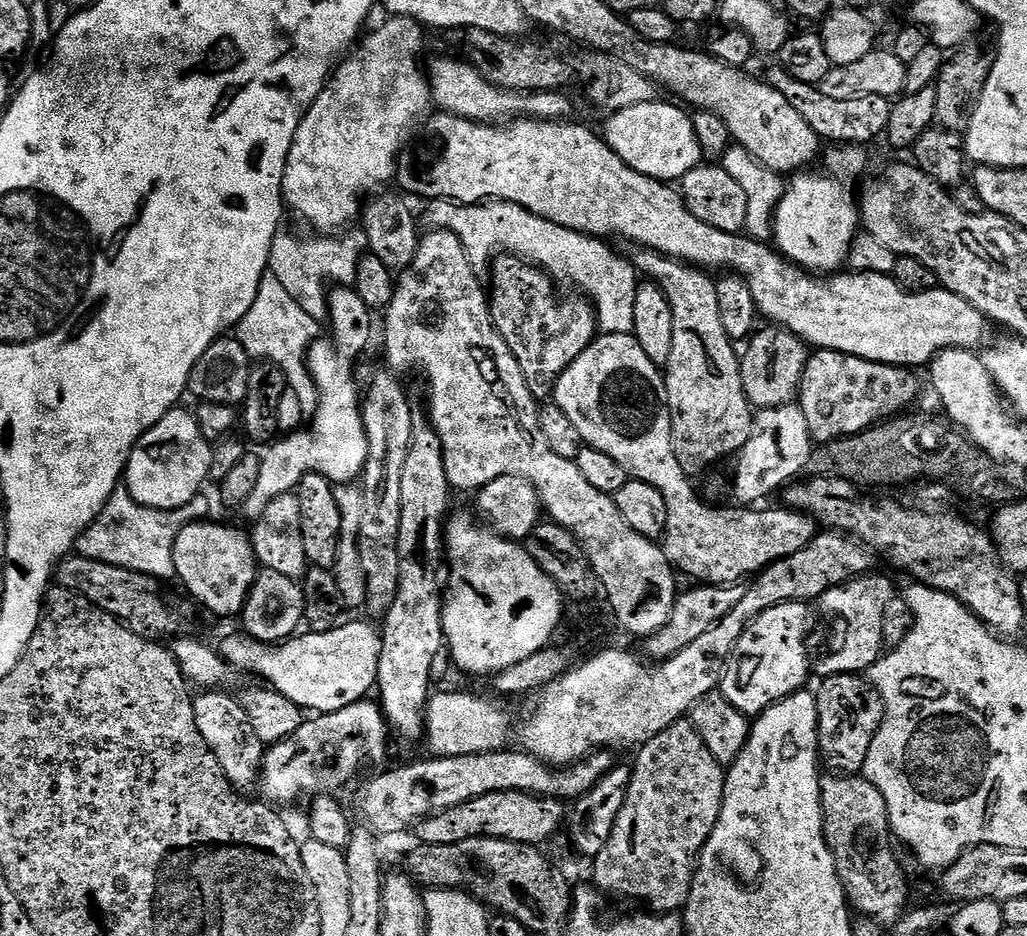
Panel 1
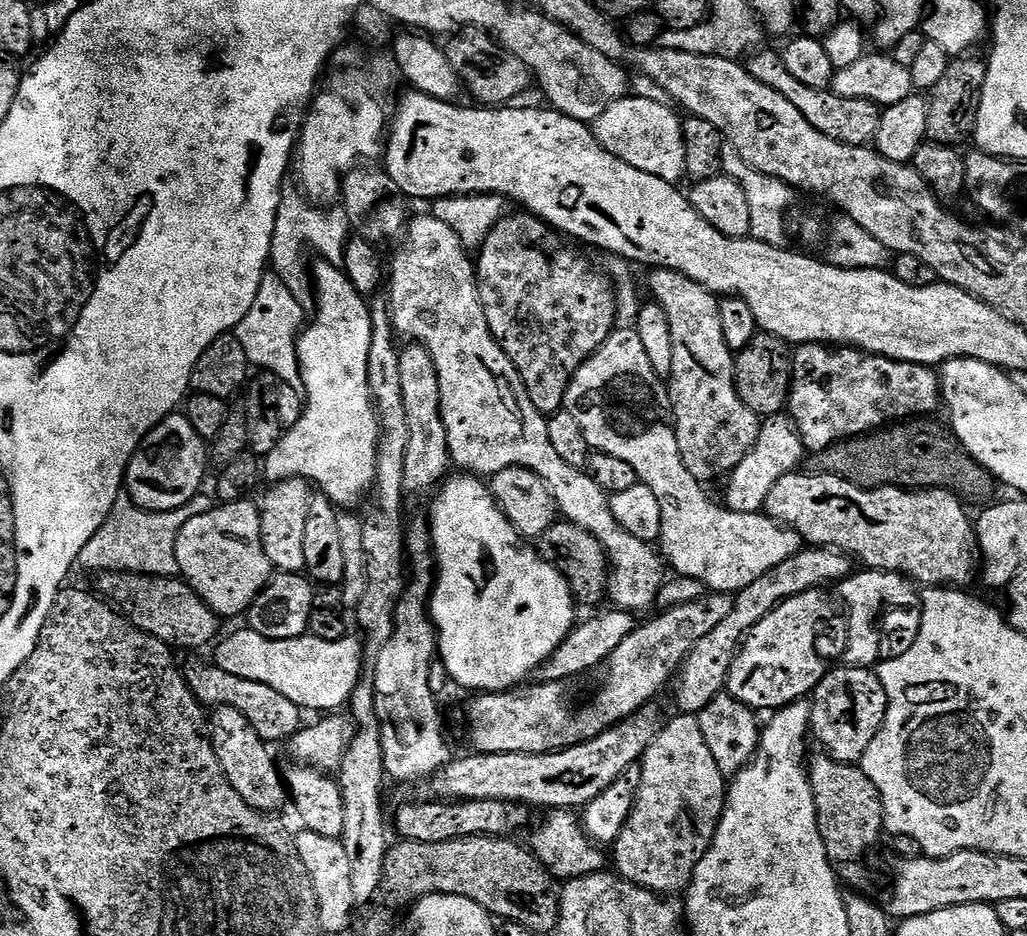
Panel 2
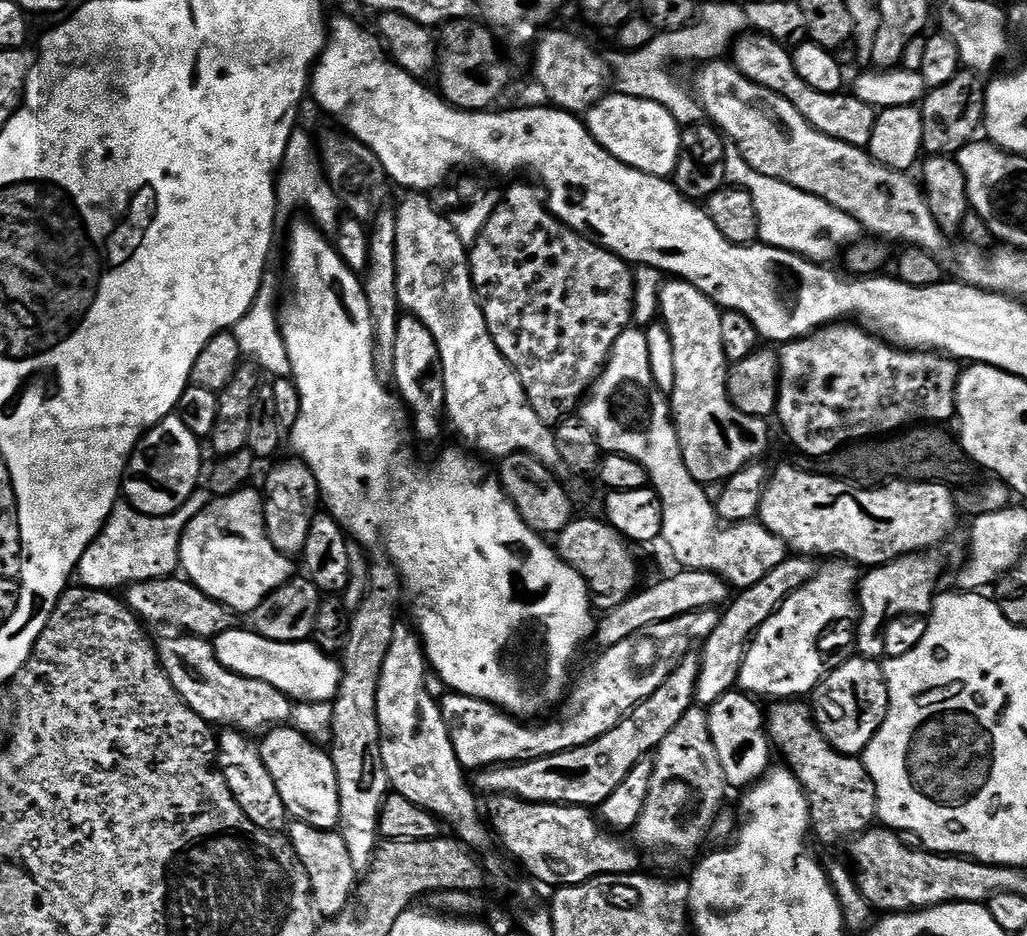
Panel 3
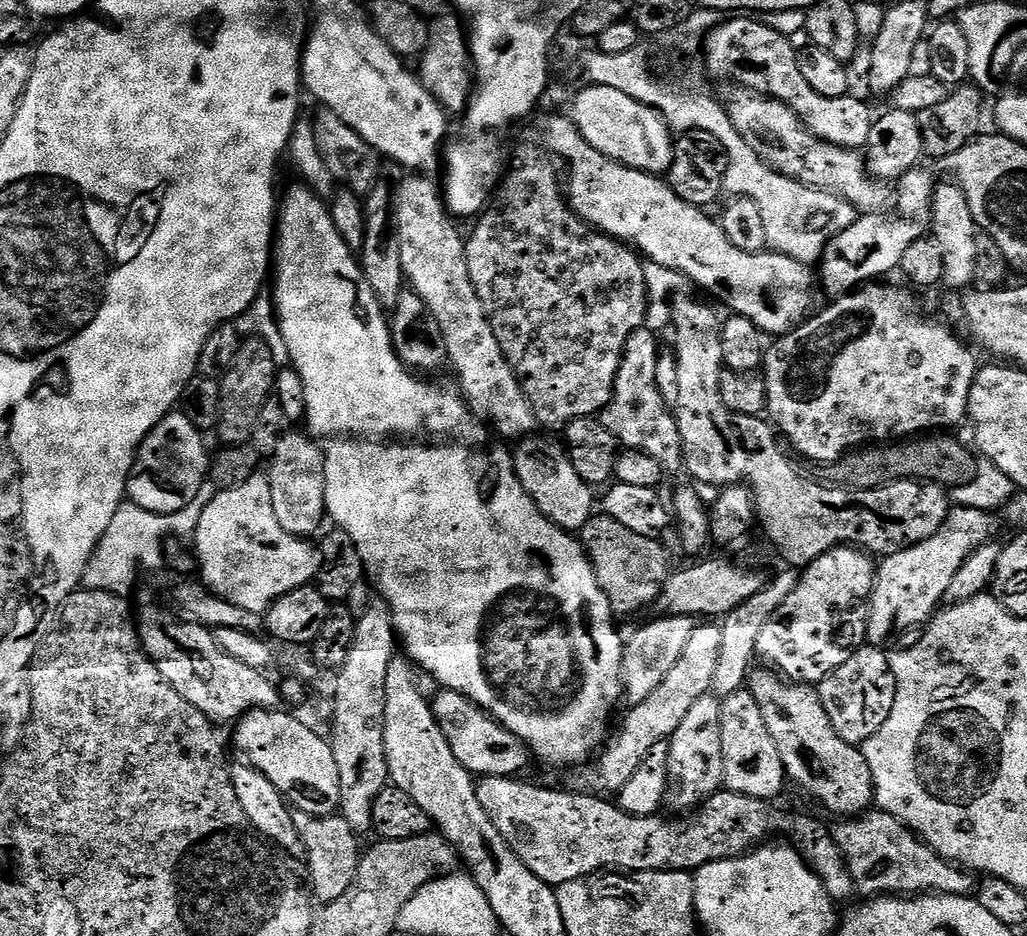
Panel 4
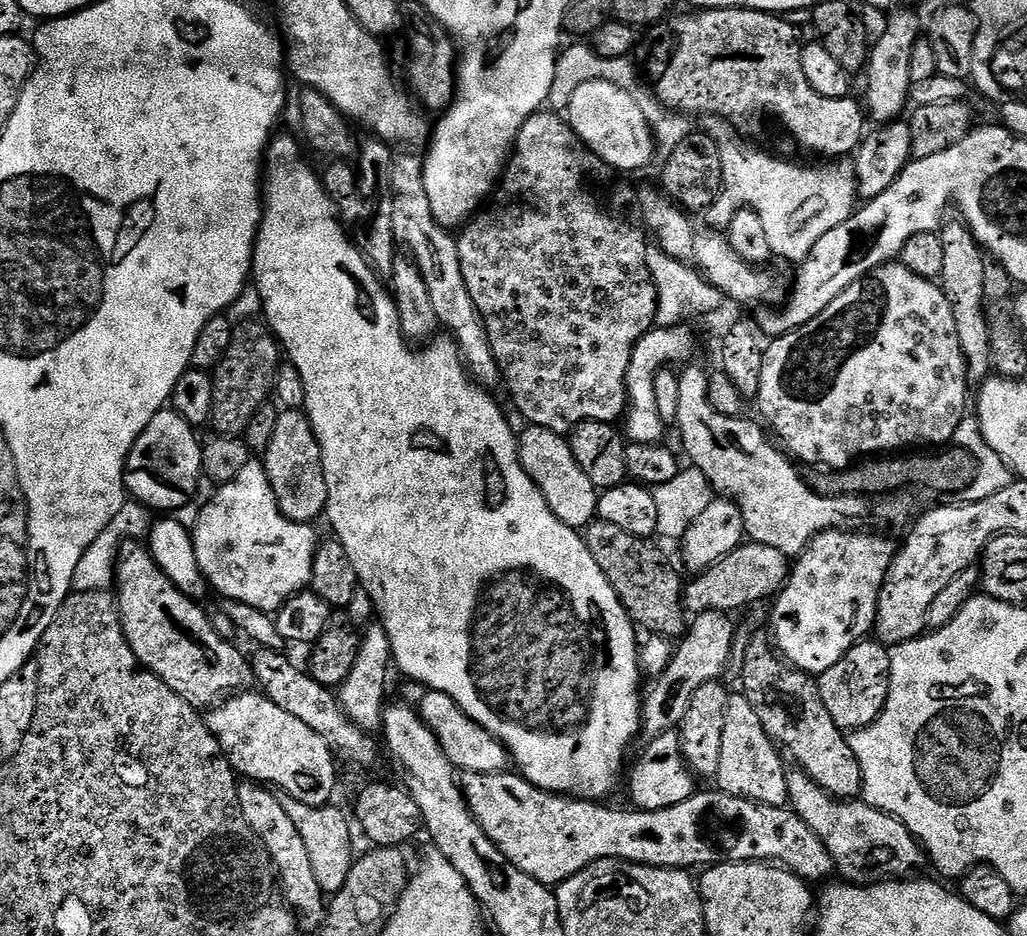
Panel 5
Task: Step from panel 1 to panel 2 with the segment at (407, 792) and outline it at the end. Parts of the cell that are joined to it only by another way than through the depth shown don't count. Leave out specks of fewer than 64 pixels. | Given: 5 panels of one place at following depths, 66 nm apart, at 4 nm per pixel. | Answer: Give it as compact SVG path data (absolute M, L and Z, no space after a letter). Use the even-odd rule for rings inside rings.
M645 706L639 712L628 717L614 728L608 728L598 734L593 740L584 740L569 748L562 748L558 752L543 752L542 754L482 754L472 752L468 756L449 759L444 767L440 768L427 781L427 795L439 798L445 802L457 800L506 800L512 804L527 804L533 809L555 810L567 808L569 810L583 809L590 803L610 782L622 774L632 764L639 764L641 756L651 749L654 738L660 733L662 719L652 706Z

